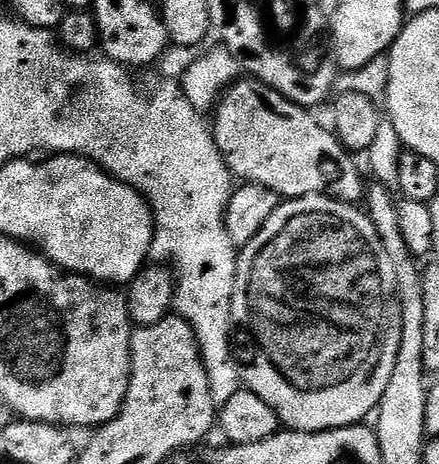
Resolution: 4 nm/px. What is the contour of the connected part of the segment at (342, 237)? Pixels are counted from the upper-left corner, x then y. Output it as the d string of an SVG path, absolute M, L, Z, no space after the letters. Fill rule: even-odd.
M324 194L282 201L260 228L258 234L239 250L233 294L279 294L279 290L263 290L263 288L279 288L281 300L239 300L239 302L281 302L281 310L289 310L289 314L233 314L231 324L239 324L239 326L245 326L247 330L253 330L255 340L259 340L259 344L261 344L263 360L267 360L267 364L273 370L279 370L279 378L283 382L285 382L285 374L287 374L291 380L297 382L299 392L313 390L311 398L307 398L303 404L299 404L303 408L301 414L311 414L311 416L287 416L280 422L280 425L290 430L300 430L302 434L314 434L320 430L338 430L341 426L356 426L364 423L365 417L369 413L370 417L378 409L380 398L387 389L392 369L395 368L401 334L400 321L395 320L399 311L394 269L391 268L390 257L383 250L383 244L377 241L375 226L369 215L364 209L358 208L350 202L339 202L334 198L326 198Z

